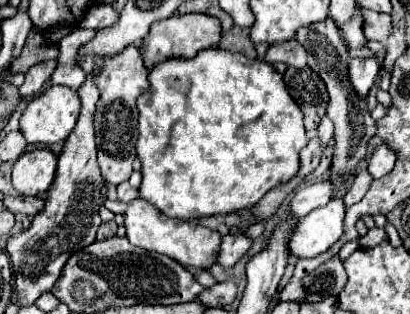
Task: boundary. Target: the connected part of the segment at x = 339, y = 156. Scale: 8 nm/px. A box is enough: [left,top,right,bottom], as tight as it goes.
[296,17,376,199]

